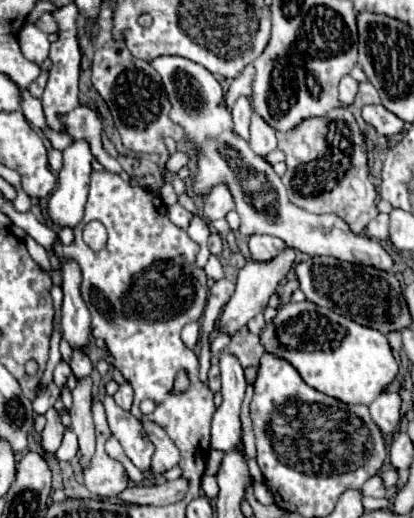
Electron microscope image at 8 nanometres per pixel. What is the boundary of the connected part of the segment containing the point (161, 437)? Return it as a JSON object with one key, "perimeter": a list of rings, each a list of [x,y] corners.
{"perimeter":[[[144,424],[152,442],[156,442],[156,452],[152,456],[152,472],[154,474],[162,474],[174,466],[178,466],[180,462],[180,450],[176,448],[176,444],[172,442],[172,438],[156,424]]]}

